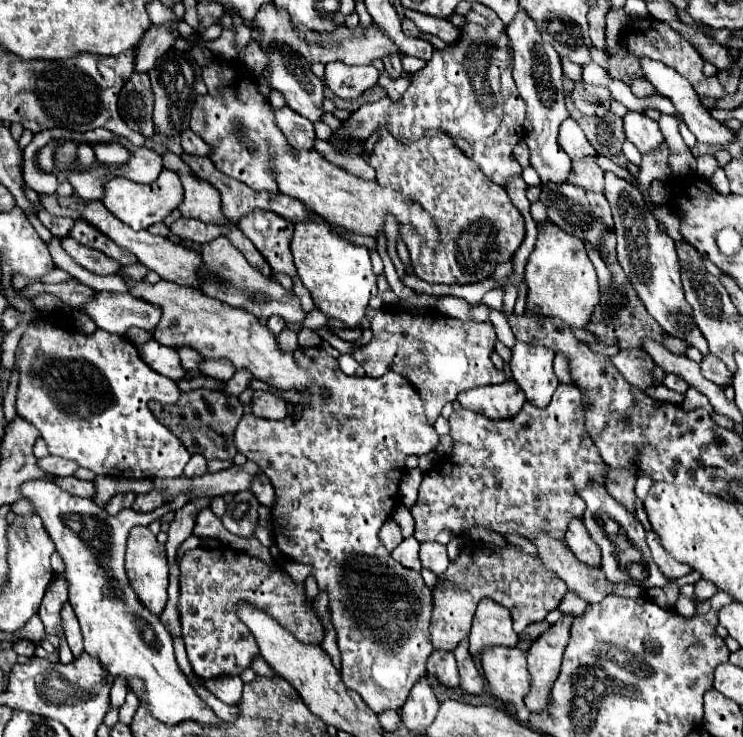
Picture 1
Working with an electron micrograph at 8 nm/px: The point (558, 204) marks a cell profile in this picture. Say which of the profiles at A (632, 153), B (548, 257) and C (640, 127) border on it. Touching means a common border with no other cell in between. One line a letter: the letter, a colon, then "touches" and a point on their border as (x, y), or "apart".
A: apart
B: touches (566, 231)
C: apart

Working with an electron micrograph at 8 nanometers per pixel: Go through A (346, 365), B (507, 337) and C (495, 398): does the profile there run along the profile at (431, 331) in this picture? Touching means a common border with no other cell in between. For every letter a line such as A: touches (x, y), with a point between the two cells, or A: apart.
A: touches (359, 363)
B: touches (494, 329)
C: touches (479, 386)

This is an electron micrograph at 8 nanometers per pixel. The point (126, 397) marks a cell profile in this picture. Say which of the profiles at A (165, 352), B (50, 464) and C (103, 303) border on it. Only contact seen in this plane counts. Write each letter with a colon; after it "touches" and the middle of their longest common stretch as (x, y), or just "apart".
A: touches (152, 368)
B: touches (66, 458)
C: touches (110, 332)

